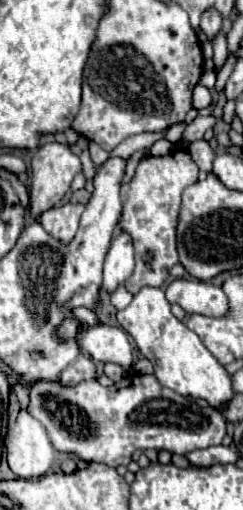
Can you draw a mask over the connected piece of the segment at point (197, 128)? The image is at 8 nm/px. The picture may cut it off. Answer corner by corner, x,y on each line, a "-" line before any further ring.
197,116
188,126
188,130
184,132
184,140
194,142
203,139
206,128
214,128
216,122
218,122
218,118
214,118
214,116

